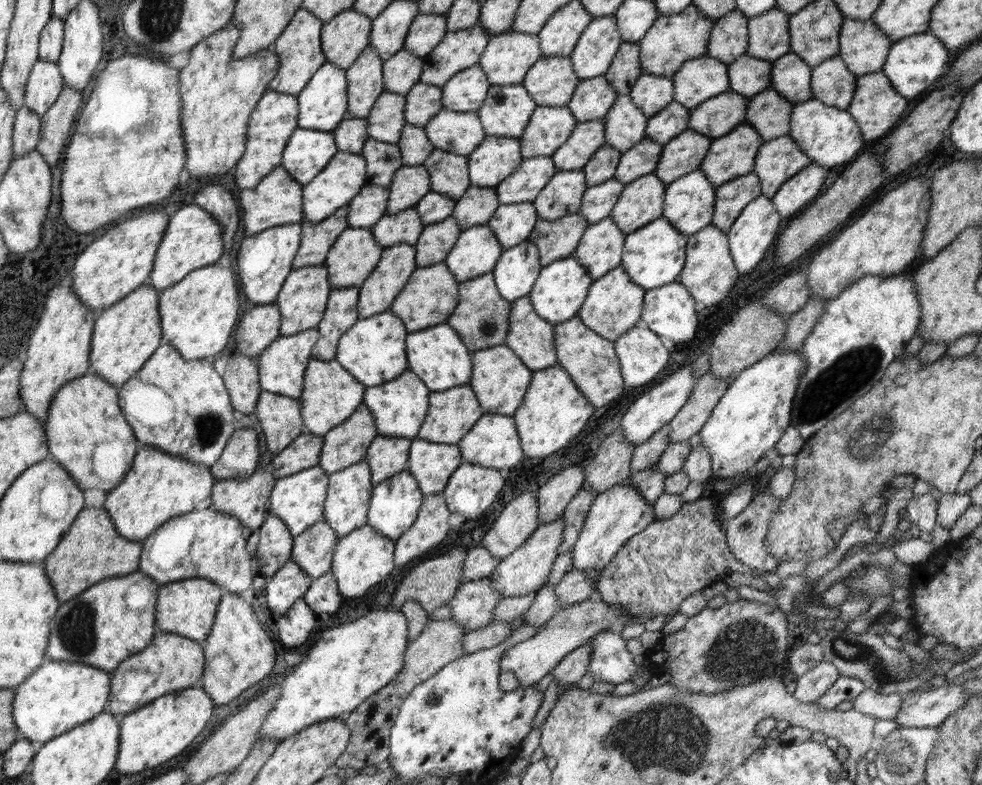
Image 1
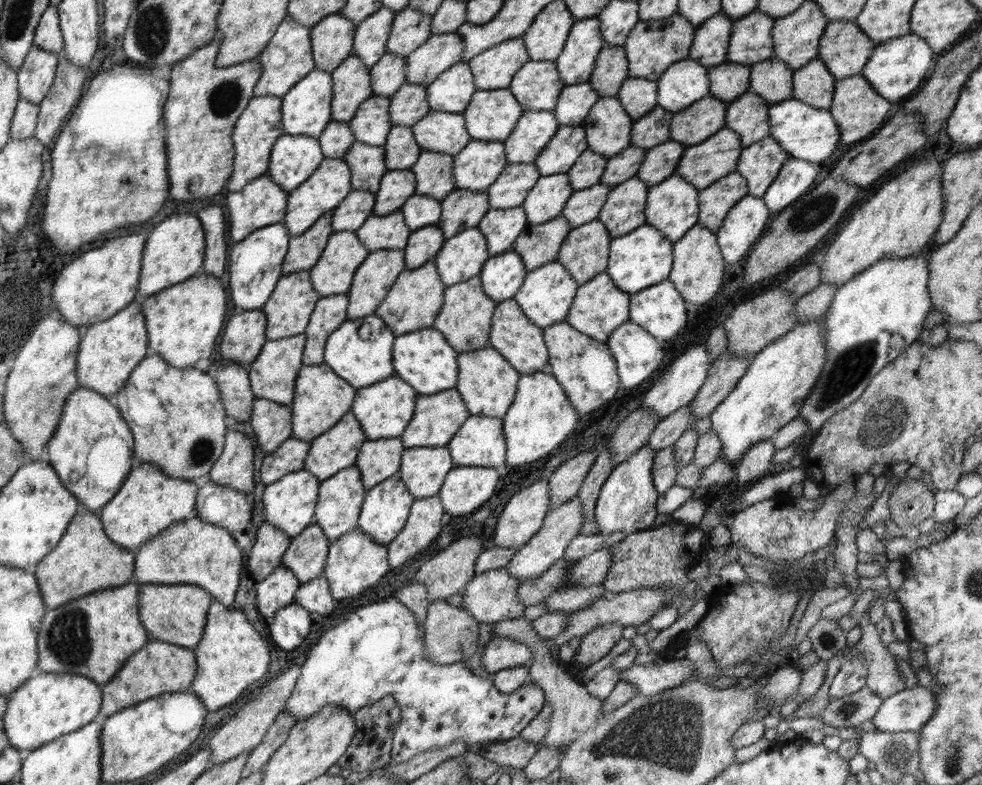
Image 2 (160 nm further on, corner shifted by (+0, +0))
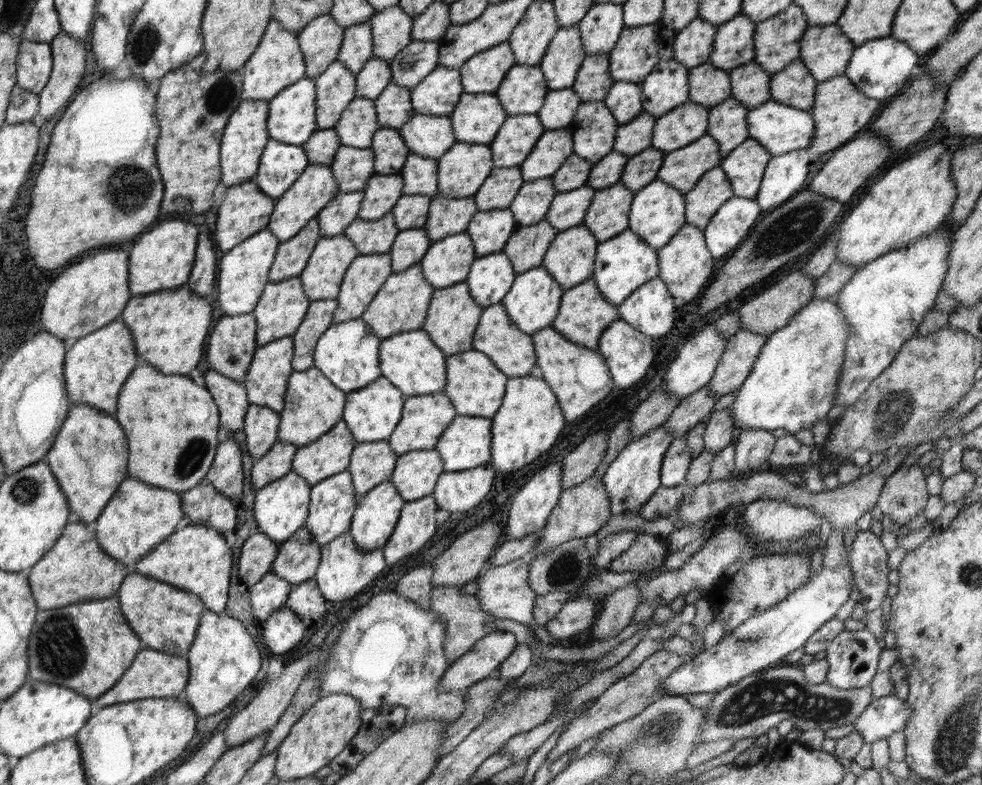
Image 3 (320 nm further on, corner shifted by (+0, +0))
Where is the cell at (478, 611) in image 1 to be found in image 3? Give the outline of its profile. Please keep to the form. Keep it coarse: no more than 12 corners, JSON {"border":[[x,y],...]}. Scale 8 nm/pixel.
{"border":[[529,559],[490,565],[477,576],[481,609],[553,636],[533,617]]}

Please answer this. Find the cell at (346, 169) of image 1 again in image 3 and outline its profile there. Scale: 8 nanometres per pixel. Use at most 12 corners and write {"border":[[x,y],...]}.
{"border":[[308,165],[267,229],[290,240],[340,192],[328,165]]}

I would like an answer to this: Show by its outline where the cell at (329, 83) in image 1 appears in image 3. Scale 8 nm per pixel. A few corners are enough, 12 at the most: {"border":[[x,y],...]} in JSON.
{"border":[[305,76],[269,100],[269,138],[303,145],[318,129]]}

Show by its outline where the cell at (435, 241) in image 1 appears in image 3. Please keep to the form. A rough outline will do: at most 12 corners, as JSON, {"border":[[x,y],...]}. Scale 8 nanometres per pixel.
{"border":[[424,228],[401,230],[388,252],[392,273],[419,263],[432,243]]}

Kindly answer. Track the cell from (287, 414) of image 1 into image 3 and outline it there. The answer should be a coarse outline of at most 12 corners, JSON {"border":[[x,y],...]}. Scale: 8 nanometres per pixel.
{"border":[[251,404],[245,452],[254,460],[278,442],[278,412]]}

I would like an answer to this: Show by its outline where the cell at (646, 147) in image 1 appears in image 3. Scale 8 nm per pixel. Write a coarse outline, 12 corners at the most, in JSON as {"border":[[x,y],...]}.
{"border":[[612,151],[595,162],[586,185],[606,189],[620,181],[628,156]]}

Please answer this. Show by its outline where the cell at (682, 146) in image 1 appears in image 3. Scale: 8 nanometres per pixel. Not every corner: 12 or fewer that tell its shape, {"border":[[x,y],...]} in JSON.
{"border":[[665,154],[629,157],[620,181],[637,193],[657,178]]}

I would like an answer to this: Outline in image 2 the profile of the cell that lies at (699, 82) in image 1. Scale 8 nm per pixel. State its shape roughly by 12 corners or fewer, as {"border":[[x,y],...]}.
{"border":[[690,58],[657,78],[658,105],[678,113],[709,94],[708,67]]}

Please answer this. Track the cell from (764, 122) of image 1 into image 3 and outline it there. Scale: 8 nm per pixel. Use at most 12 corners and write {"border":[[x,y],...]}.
{"border":[[735,98],[710,109],[707,134],[726,158],[749,138],[748,109]]}

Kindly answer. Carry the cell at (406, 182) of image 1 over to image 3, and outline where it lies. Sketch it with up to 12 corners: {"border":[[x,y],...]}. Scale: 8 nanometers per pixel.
{"border":[[374,173],[359,218],[377,221],[403,195],[400,174]]}

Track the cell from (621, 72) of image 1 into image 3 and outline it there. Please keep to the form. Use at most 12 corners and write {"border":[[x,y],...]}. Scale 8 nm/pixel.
{"border":[[609,53],[587,55],[571,88],[602,101],[614,81]]}

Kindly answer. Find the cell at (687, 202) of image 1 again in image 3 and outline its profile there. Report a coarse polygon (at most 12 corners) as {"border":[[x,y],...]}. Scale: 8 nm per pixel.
{"border":[[656,178],[627,228],[655,250],[686,222],[685,195]]}

